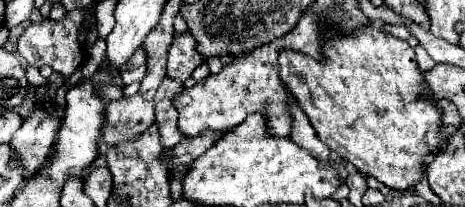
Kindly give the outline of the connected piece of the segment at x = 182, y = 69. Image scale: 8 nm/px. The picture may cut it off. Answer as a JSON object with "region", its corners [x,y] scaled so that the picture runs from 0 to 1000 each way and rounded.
{"region":[[[396,150],[383,179],[374,179],[370,227],[361,237],[361,372],[400,391],[413,362],[413,343],[439,295],[443,285],[430,275],[430,256],[422,256],[422,188],[413,179],[413,159]]]}

